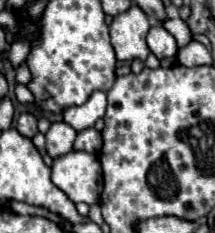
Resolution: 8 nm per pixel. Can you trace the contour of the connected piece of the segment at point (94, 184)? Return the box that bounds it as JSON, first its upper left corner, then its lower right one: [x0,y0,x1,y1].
[52,151,102,203]

